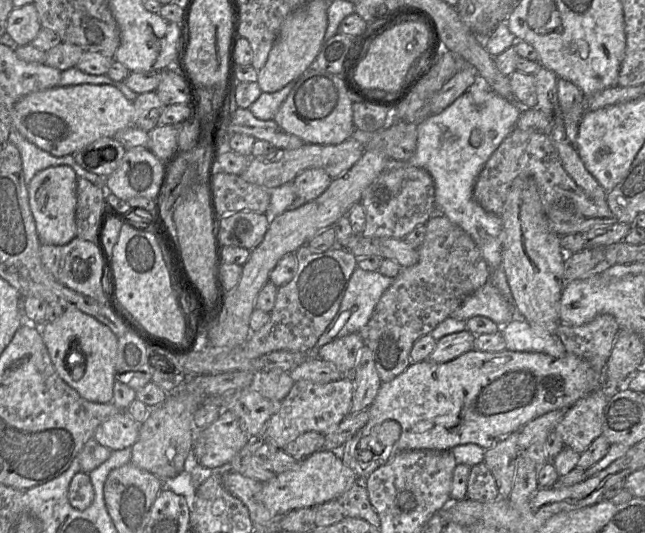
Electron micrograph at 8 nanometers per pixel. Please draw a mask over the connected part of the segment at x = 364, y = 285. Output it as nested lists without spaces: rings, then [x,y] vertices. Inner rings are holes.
[[[357,266],[348,281],[348,286],[338,312],[323,334],[319,337],[313,349],[313,353],[324,345],[343,336],[351,333],[362,333],[381,296],[391,286],[393,281],[394,278],[382,275],[378,271],[366,271]]]

